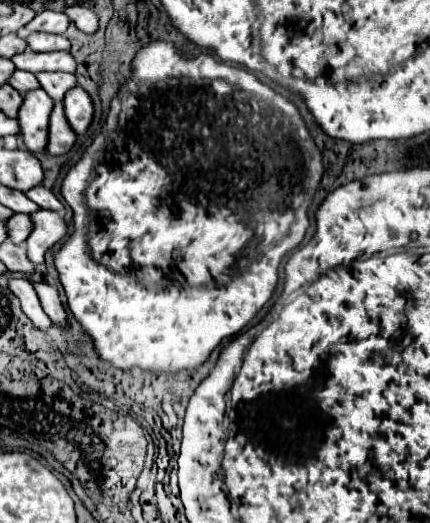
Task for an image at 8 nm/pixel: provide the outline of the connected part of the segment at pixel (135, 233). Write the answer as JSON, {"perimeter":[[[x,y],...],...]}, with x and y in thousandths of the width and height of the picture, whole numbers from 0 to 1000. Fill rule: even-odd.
{"perimeter":[[[351,80],[351,84],[347,84],[347,88],[337,88],[337,92],[328,92],[328,96],[323,96],[323,99],[319,99],[319,107],[314,107],[314,115],[309,115],[309,130],[307,130],[307,138],[305,138],[305,141],[307,141],[307,143],[305,143],[305,149],[302,149],[302,153],[300,153],[300,155],[302,155],[302,157],[295,157],[295,161],[288,161],[288,163],[286,163],[286,166],[284,166],[284,168],[281,168],[281,176],[277,176],[277,187],[274,187],[274,185],[270,185],[270,187],[265,187],[265,189],[263,189],[263,191],[260,191],[260,193],[258,193],[258,197],[256,197],[256,208],[253,208],[253,216],[251,216],[251,220],[249,220],[249,226],[247,226],[247,231],[244,231],[244,239],[242,239],[242,241],[240,241],[240,245],[237,245],[237,249],[267,249],[267,252],[258,252],[258,256],[253,256],[253,268],[251,268],[251,264],[249,264],[249,262],[247,262],[247,260],[244,260],[244,256],[242,256],[242,254],[240,254],[240,252],[235,252],[235,254],[230,254],[230,256],[228,256],[228,258],[226,258],[226,260],[223,260],[223,262],[221,262],[221,266],[219,266],[219,268],[216,268],[216,272],[214,272],[214,275],[212,275],[212,277],[209,277],[209,279],[205,279],[205,281],[202,281],[202,283],[200,283],[200,285],[202,285],[202,291],[198,291],[198,298],[193,298],[193,302],[188,302],[188,310],[184,310],[184,314],[174,314],[174,317],[170,317],[170,321],[165,321],[165,329],[160,329],[160,333],[156,333],[156,340],[151,340],[151,344],[147,344],[147,356],[142,356],[142,371],[147,371],[147,379],[151,379],[151,382],[156,382],[156,390],[160,390],[160,394],[165,394],[165,398],[170,398],[170,405],[174,405],[174,409],[170,409],[170,424],[174,424],[174,444],[170,444],[170,451],[165,451],[165,455],[160,455],[160,459],[156,459],[156,463],[151,463],[151,470],[147,470],[147,474],[142,474],[142,478],[137,478],[137,482],[133,482],[133,486],[128,486],[128,509],[133,509],[133,516],[137,516],[137,528],[142,528],[142,543],[147,543],[147,551],[151,551],[151,562],[156,562],[156,577],[160,577],[160,593],[165,593],[165,597],[170,597],[170,604],[174,604],[174,612],[184,612],[184,616],[188,616],[188,623],[193,623],[193,627],[198,627],[198,635],[202,635],[202,639],[207,639],[207,642],[212,642],[212,646],[216,646],[216,654],[221,654],[221,665],[226,665],[226,673],[230,673],[230,681],[235,681],[235,685],[240,685],[240,688],[249,688],[249,692],[258,692],[258,696],[263,696],[263,700],[267,700],[267,704],[281,704],[281,707],[291,707],[291,704],[295,704],[295,707],[300,707],[300,704],[314,704],[314,700],[319,700],[319,704],[328,704],[328,707],[342,707],[342,711],[356,711],[356,715],[374,715],[374,711],[398,711],[398,715],[402,715],[402,711],[412,711],[412,707],[426,707],[426,704],[458,704],[458,700],[463,700],[463,696],[467,696],[467,692],[477,692],[477,688],[481,688],[481,681],[486,681],[486,677],[491,677],[491,673],[495,673],[495,669],[500,669],[500,662],[505,662],[505,658],[514,658],[514,650],[523,650],[523,646],[533,646],[533,642],[542,642],[542,639],[551,639],[551,635],[556,635],[556,631],[560,631],[560,627],[565,627],[565,623],[574,623],[574,616],[579,616],[579,612],[584,612],[584,608],[588,608],[588,604],[593,604],[593,600],[598,600],[598,593],[602,593],[602,589],[607,589],[607,585],[612,585],[612,581],[616,581],[616,577],[621,577],[621,574],[626,574],[626,570],[630,570],[630,562],[635,562],[635,551],[640,551],[640,543],[644,543],[644,539],[647,539],[647,512],[644,512],[644,532],[640,532],[640,512],[635,512],[635,509],[616,509],[616,501],[593,501],[593,497],[598,497],[598,493],[602,493],[602,489],[607,489],[607,482],[612,482],[612,478],[616,478],[616,474],[621,474],[621,470],[623,470],[623,468],[619,468],[619,467],[635,467],[635,463],[644,463],[644,455],[658,455],[658,451],[663,451],[663,447],[667,447],[667,444],[672,444],[672,436],[677,436],[677,428],[681,428],[681,421],[686,421],[686,394],[681,394],[681,386],[691,386],[691,394],[700,394],[700,390],[714,390],[714,398],[719,398],[719,390],[723,390],[723,382],[728,382],[728,375],[733,375],[733,359],[737,359],[737,356],[742,356],[742,348],[747,348],[747,333],[751,333],[751,317],[747,317],[747,294],[742,294],[742,287],[737,287],[737,283],[733,283],[733,275],[728,275],[728,268],[723,268],[723,272],[719,272],[719,252],[714,252],[714,245],[705,245],[705,256],[686,256],[686,252],[681,252],[681,226],[663,226],[663,222],[658,222],[658,218],[653,218],[653,214],[644,214],[644,210],[635,210],[635,207],[630,207],[630,203],[626,203],[626,180],[630,180],[630,168],[626,168],[626,164],[616,164],[616,161],[607,161],[607,157],[602,157],[602,153],[598,153],[598,149],[593,149],[593,145],[588,145],[588,141],[584,141],[584,138],[574,138],[574,134],[565,134],[565,130],[547,130],[547,126],[537,126],[537,122],[528,122],[528,119],[514,119],[514,115],[500,115],[500,111],[495,111],[495,107],[481,107],[481,103],[467,103],[467,107],[453,107],[453,111],[430,111],[430,107],[416,107],[416,103],[412,103],[412,99],[407,99],[407,88],[402,88],[402,84],[393,84],[393,80]],[[500,149],[509,149],[509,153],[523,153],[523,157],[533,157],[533,161],[547,161],[547,164],[551,164],[551,168],[565,168],[565,172],[570,172],[570,176],[565,176],[565,172],[542,172],[542,176],[537,176],[537,180],[533,180],[533,184],[509,184],[509,180],[500,180],[500,176],[495,176],[495,172],[491,172],[491,157],[477,157],[477,153],[500,153]],[[607,455],[616,455],[616,465],[614,465],[614,463],[607,463],[607,465],[602,465],[602,467],[600,467],[600,470],[598,470],[598,472],[593,472],[593,474],[579,474],[579,478],[577,478],[577,480],[574,480],[574,488],[572,488],[572,489],[570,489],[570,493],[567,493],[567,495],[572,495],[572,497],[570,497],[570,499],[572,499],[572,501],[567,501],[567,503],[565,503],[565,497],[556,497],[556,501],[553,501],[553,512],[551,512],[551,516],[549,516],[549,518],[551,518],[551,520],[549,520],[549,522],[547,522],[547,524],[544,524],[544,526],[547,526],[547,532],[542,532],[542,528],[533,528],[533,512],[537,512],[537,509],[542,509],[542,501],[547,501],[547,489],[551,489],[551,482],[556,482],[556,478],[560,478],[560,474],[565,474],[565,470],[593,470],[593,463],[598,463],[598,459],[607,459]],[[333,539],[356,539],[356,547],[347,547],[347,551],[337,551],[337,547],[328,547],[328,543],[333,543]],[[477,539],[528,539],[528,543],[519,543],[519,547],[467,547],[467,543],[477,543]]]}

